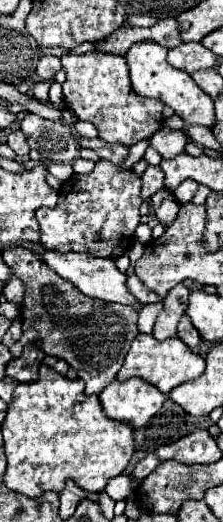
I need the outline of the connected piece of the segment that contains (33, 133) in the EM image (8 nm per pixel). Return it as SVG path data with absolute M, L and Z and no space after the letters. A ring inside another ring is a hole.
M26 114L20 122L20 130L24 132L28 146L38 150L46 162L72 164L80 156L78 138L64 122L52 122L36 114Z

